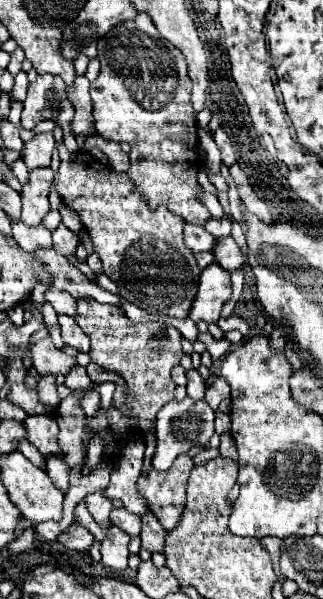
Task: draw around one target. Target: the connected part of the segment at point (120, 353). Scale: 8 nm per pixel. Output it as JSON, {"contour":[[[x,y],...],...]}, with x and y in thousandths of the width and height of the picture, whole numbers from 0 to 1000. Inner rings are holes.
{"contour":[[[241,503],[241,546],[279,563],[279,599],[316,616],[365,619],[396,639],[396,686],[427,696],[427,723],[452,726],[471,713],[471,663],[477,673],[520,673],[539,666],[539,636],[526,616],[557,606],[563,563],[526,543],[495,536],[415,543],[390,526],[365,523],[359,509],[316,509],[303,503]]]}

